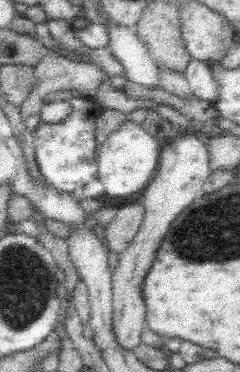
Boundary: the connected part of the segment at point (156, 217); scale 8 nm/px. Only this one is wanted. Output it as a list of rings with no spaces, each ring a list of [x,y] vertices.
[[[174,133],[161,148],[161,154],[152,180],[143,188],[142,202],[144,216],[140,228],[124,252],[119,253],[118,266],[111,276],[113,291],[112,334],[122,350],[130,352],[138,346],[140,333],[145,329],[145,304],[140,295],[141,280],[153,261],[153,254],[160,244],[160,239],[168,230],[168,224],[193,200],[201,197],[202,188],[208,180],[209,151],[207,144],[194,134],[183,136]]]

